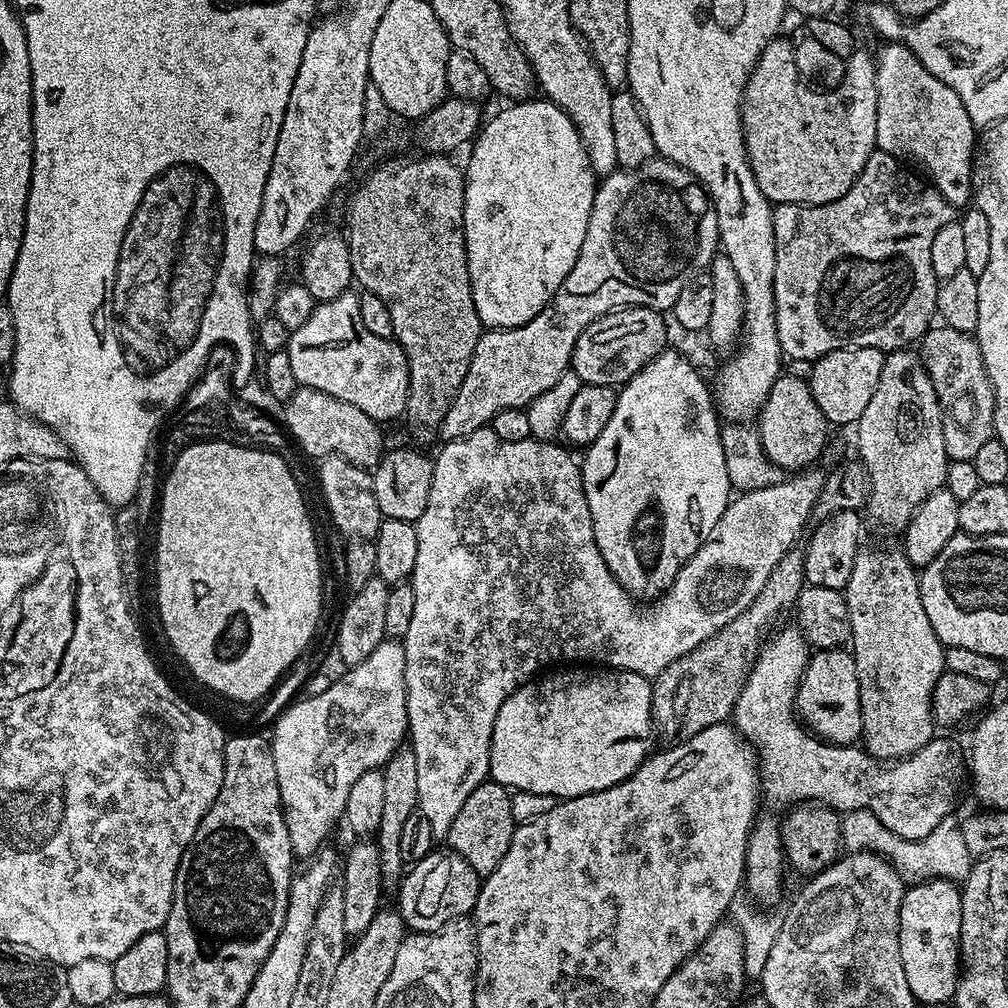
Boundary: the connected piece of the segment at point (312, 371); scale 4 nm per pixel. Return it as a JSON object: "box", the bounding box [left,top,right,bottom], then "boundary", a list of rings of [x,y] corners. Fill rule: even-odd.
{"box":[288,290,408,422],"boundary":[[[349,290],[333,300],[317,303],[312,313],[297,329],[290,332],[288,347],[290,366],[294,370],[297,385],[322,390],[322,394],[330,394],[330,398],[338,398],[342,402],[350,402],[350,406],[358,406],[362,414],[370,414],[378,422],[396,420],[405,415],[408,406],[408,359],[395,339],[378,338],[378,334],[370,334],[362,323],[360,298],[355,291]]]}

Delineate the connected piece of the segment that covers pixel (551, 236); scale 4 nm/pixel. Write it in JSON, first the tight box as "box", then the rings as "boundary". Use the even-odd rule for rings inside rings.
{"box":[464,98,598,330],"boundary":[[[547,98],[509,103],[492,121],[481,127],[471,145],[472,157],[464,172],[464,245],[468,255],[474,310],[488,330],[517,328],[534,319],[558,294],[566,274],[578,262],[582,238],[590,222],[590,210],[598,187],[590,158],[578,138],[574,122]]]}

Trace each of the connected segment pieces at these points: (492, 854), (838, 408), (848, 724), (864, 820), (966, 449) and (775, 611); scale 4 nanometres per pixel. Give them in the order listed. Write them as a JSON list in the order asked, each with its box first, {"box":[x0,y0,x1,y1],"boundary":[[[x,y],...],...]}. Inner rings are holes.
[{"box":[446,782,517,878],"boundary":[[[495,782],[479,784],[474,794],[466,798],[462,810],[458,810],[458,818],[454,818],[454,826],[450,826],[446,837],[447,847],[462,858],[466,858],[466,862],[474,866],[479,876],[482,878],[489,876],[498,866],[498,862],[502,862],[517,823],[512,813],[512,797],[509,789]]]},{"box":[806,348,885,425],"boundary":[[[839,348],[830,350],[824,356],[819,356],[811,365],[812,373],[807,373],[806,379],[816,401],[820,403],[822,414],[829,425],[855,425],[862,410],[870,403],[874,390],[878,386],[878,378],[882,375],[885,353],[878,348]]]},{"box":[794,647,864,746],"boundary":[[[843,647],[813,651],[800,679],[794,708],[799,719],[821,741],[845,746],[855,745],[861,739],[864,723],[858,690],[858,670],[851,651]]]},{"box":[840,808,974,886],"boundary":[[[859,808],[857,812],[843,813],[840,838],[848,852],[876,852],[883,856],[908,886],[921,884],[923,880],[963,882],[974,863],[970,850],[966,850],[960,825],[952,818],[938,822],[938,826],[934,826],[926,838],[903,840],[898,834],[886,830],[886,826],[882,826],[882,822],[878,822],[878,818],[868,809]]]},{"box":[918,326,994,461],"boundary":[[[947,326],[936,327],[929,327],[924,333],[918,344],[918,355],[938,394],[949,461],[972,461],[978,449],[994,436],[994,390],[975,335]]]},{"box":[652,546,806,744],"boundary":[[[797,546],[774,566],[774,574],[766,578],[762,594],[734,622],[722,626],[705,643],[690,654],[670,662],[662,674],[652,680],[652,727],[664,742],[680,744],[694,738],[706,726],[723,724],[732,715],[740,691],[748,681],[748,669],[753,650],[759,649],[770,630],[777,627],[776,619],[796,603],[798,594],[806,586],[804,579],[804,550]],[[776,624],[776,625],[775,625]],[[748,648],[752,648],[751,650]]]}]

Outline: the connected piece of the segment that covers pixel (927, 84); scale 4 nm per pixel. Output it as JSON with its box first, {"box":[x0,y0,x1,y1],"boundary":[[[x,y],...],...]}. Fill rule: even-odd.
{"box":[875,42,978,210],"boundary":[[[899,42],[881,43],[880,53],[875,53],[876,62],[876,105],[878,106],[878,134],[876,147],[879,151],[893,156],[905,165],[914,166],[915,171],[929,184],[935,186],[950,202],[953,210],[964,210],[972,200],[972,153],[978,139],[977,125],[972,123],[970,114],[966,114],[966,106],[962,106],[962,98],[946,86],[909,48]]]}

